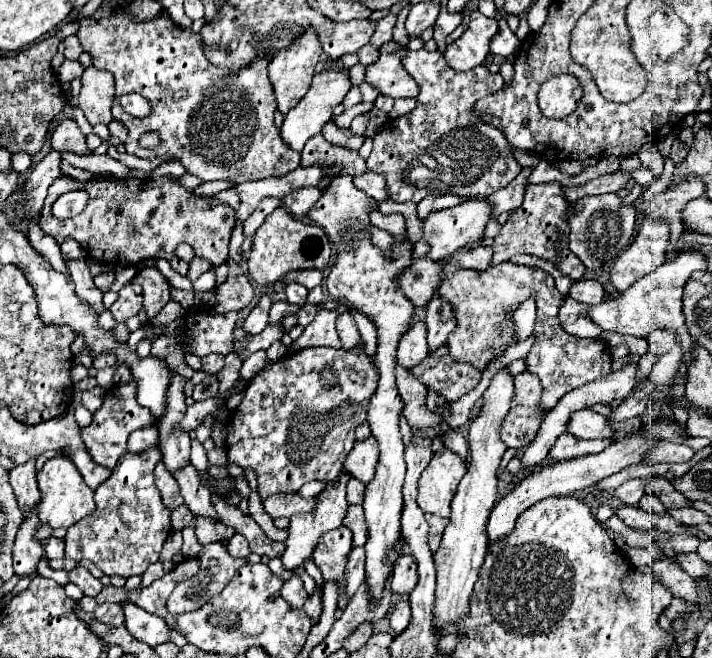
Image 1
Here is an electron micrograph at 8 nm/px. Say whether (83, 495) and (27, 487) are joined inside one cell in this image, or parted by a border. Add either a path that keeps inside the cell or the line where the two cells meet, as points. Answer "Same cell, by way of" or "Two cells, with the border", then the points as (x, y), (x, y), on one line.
Two cells, with the border (34, 512), (40, 500), (40, 490), (37, 482), (37, 470)

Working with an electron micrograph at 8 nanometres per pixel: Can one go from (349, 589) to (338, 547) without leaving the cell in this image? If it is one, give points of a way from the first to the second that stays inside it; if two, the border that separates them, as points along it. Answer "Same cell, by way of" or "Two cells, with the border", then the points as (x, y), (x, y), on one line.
Two cells, with the border (342, 585), (344, 584), (344, 569), (346, 563), (348, 562), (348, 557), (350, 551), (353, 549), (353, 546)

